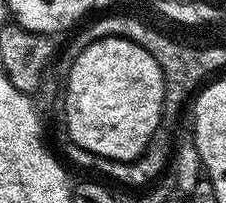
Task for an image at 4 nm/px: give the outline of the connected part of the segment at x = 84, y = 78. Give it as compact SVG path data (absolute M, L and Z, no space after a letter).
M109 37L94 41L94 45L86 48L77 59L71 60L70 66L68 88L64 91L67 138L103 159L117 159L123 163L139 159L164 117L164 74L158 61L154 61L154 57L150 57L150 53L134 41Z

